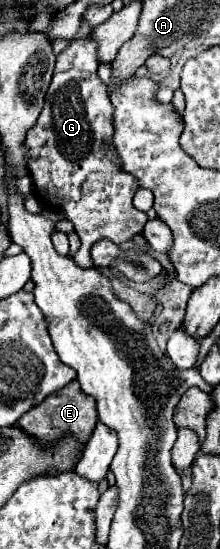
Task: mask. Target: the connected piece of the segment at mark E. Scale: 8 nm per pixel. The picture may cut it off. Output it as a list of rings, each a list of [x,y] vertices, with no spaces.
[[[73,380],[71,384],[67,384],[67,388],[61,388],[61,390],[53,392],[41,404],[37,404],[29,412],[25,412],[19,418],[17,426],[21,426],[21,430],[25,430],[29,436],[35,436],[43,444],[53,444],[59,436],[67,436],[67,434],[71,434],[81,444],[85,444],[89,440],[93,428],[95,428],[95,422],[97,422],[95,400],[91,396],[87,396],[79,388],[79,382],[77,380]]]

